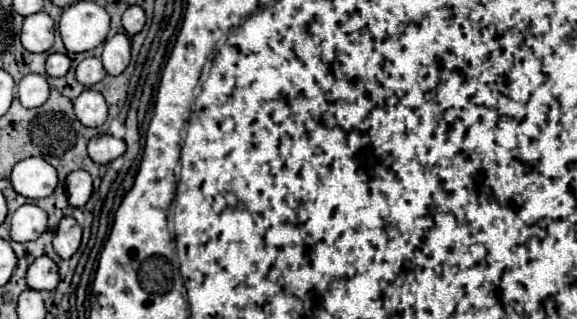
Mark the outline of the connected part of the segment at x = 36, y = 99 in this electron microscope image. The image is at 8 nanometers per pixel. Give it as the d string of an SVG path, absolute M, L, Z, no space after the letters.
M36 73L26 75L26 77L20 81L18 89L20 89L18 99L20 99L20 103L22 103L24 107L28 107L28 109L30 109L30 107L40 107L40 105L48 99L48 95L50 95L50 87L48 87L46 79L44 79L42 75L36 75Z

